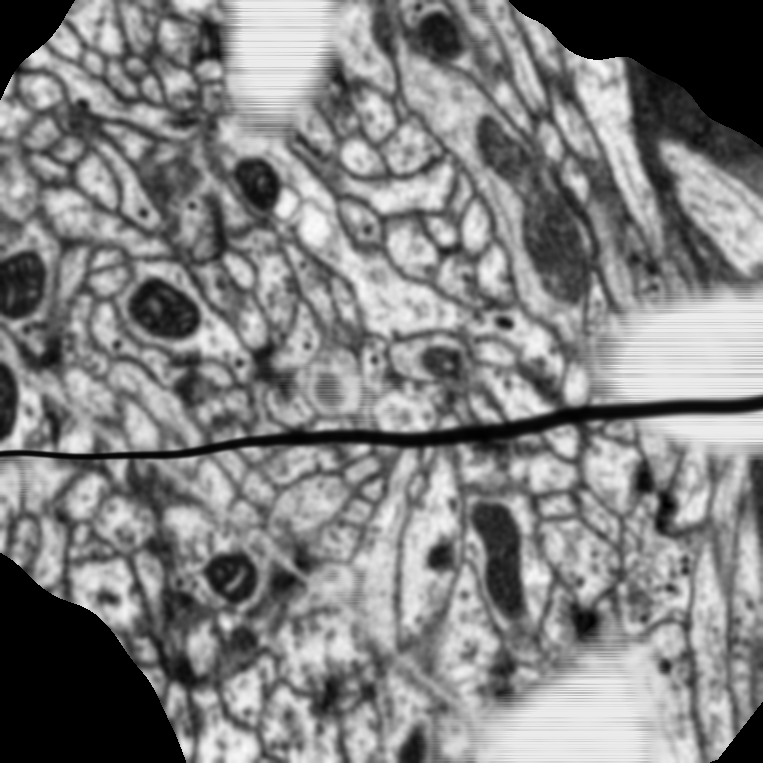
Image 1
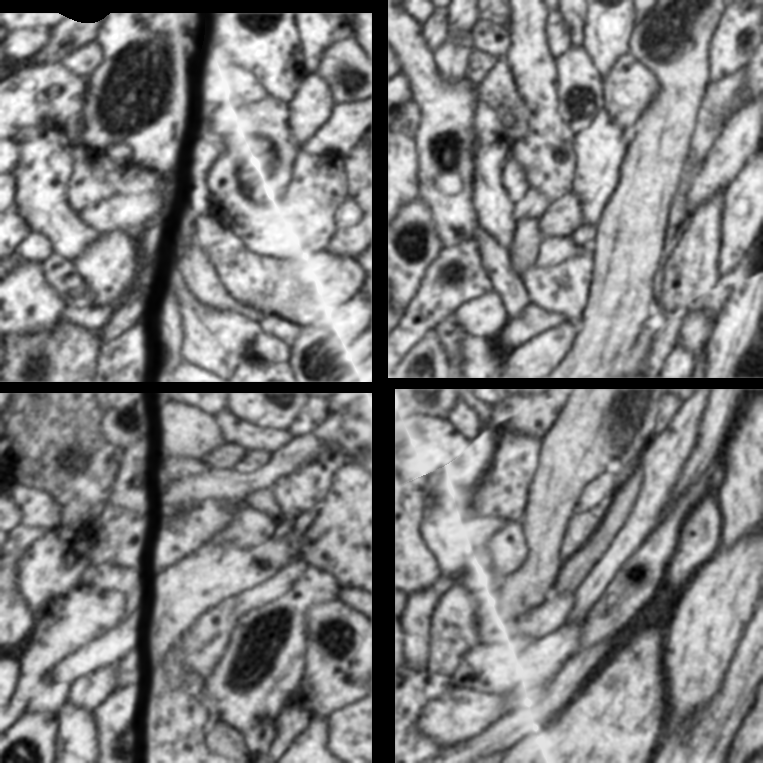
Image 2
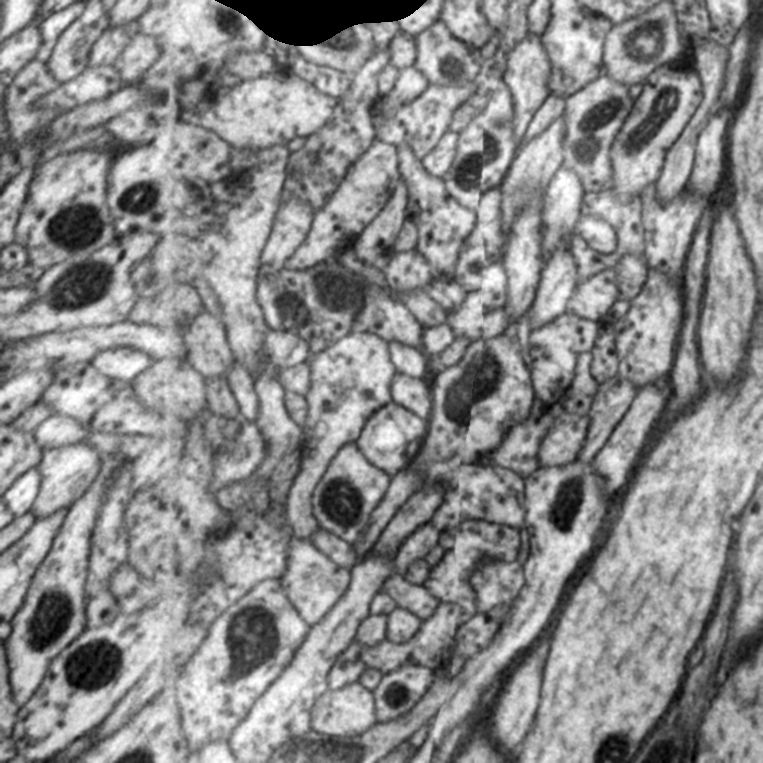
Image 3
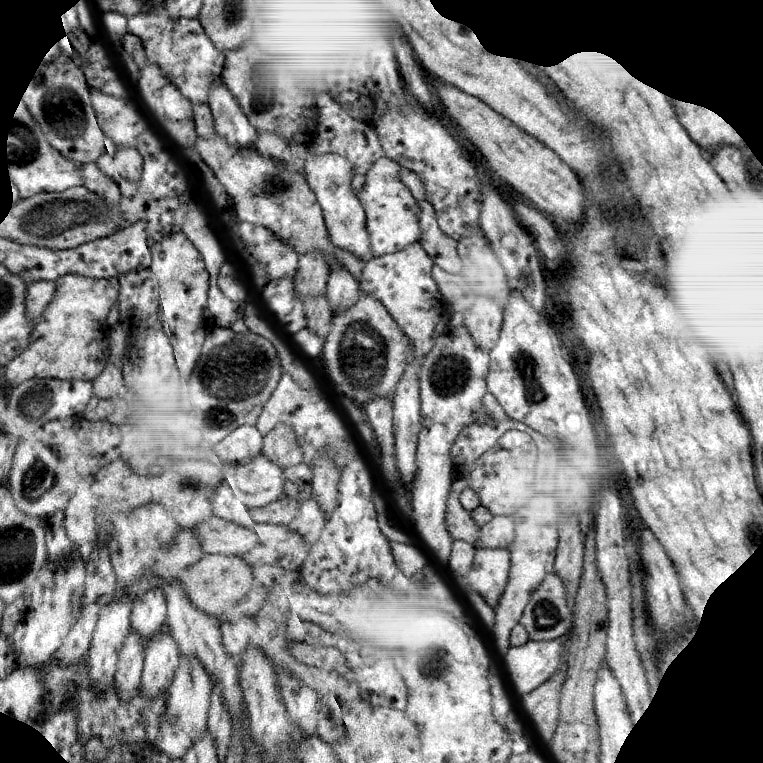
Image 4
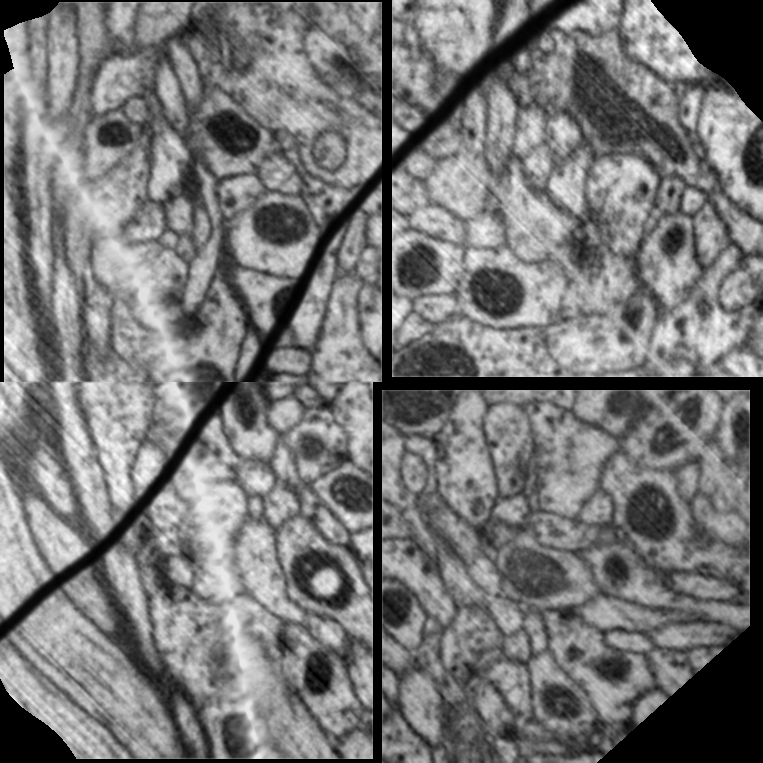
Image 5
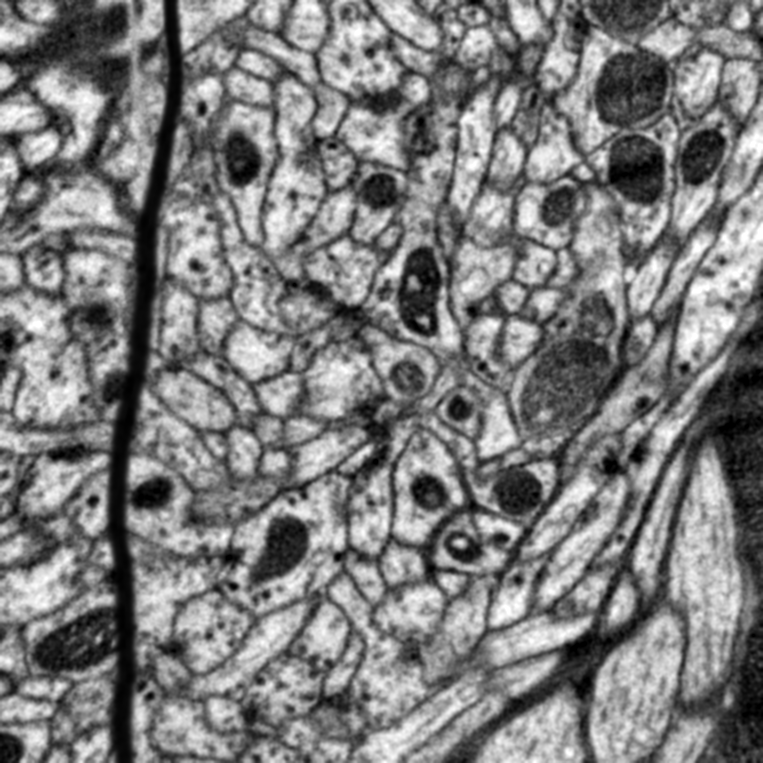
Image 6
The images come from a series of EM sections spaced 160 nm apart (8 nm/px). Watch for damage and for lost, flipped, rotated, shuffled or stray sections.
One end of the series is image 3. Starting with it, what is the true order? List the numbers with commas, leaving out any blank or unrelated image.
3, 4, 5, 2, 1, 6

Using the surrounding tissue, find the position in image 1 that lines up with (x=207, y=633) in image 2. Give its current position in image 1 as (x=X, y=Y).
(x=471, y=644)

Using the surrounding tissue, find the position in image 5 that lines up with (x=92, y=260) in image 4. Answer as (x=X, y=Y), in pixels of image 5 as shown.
(x=557, y=533)

